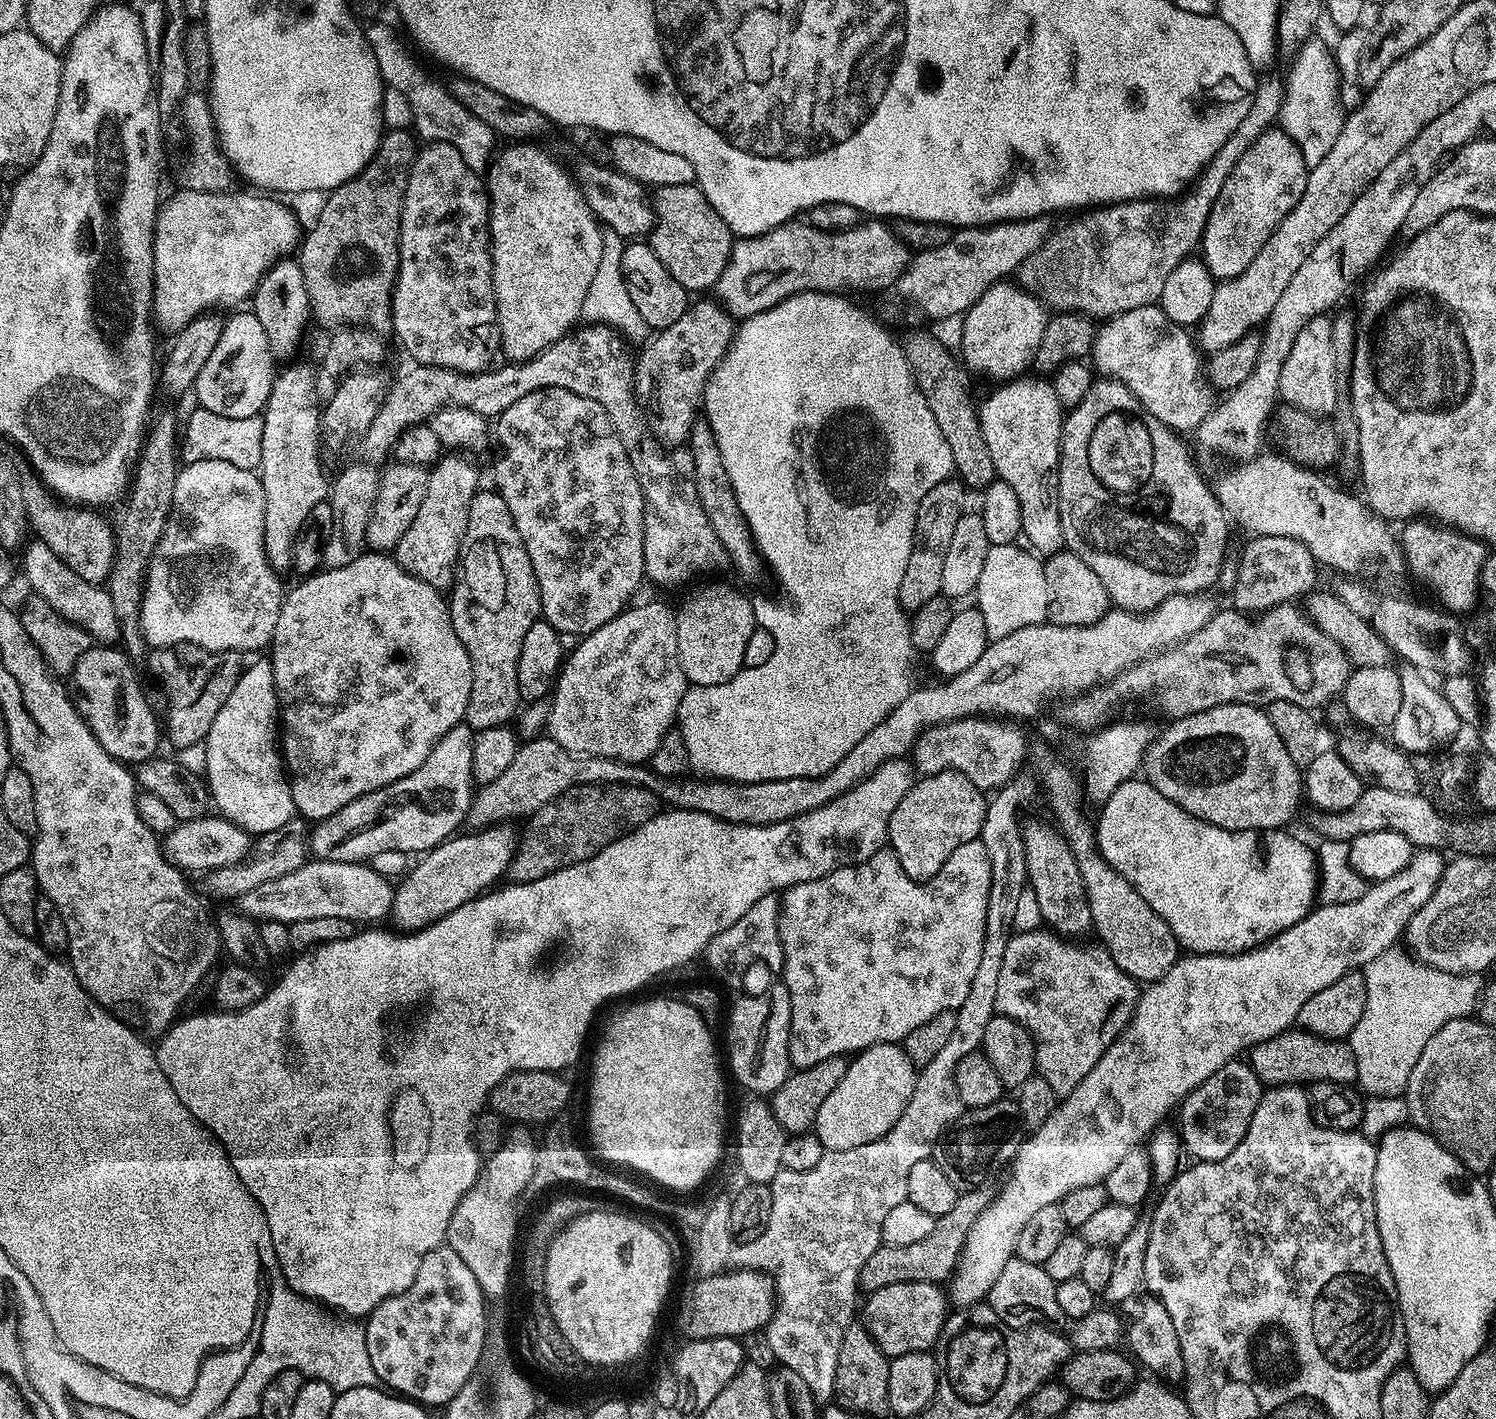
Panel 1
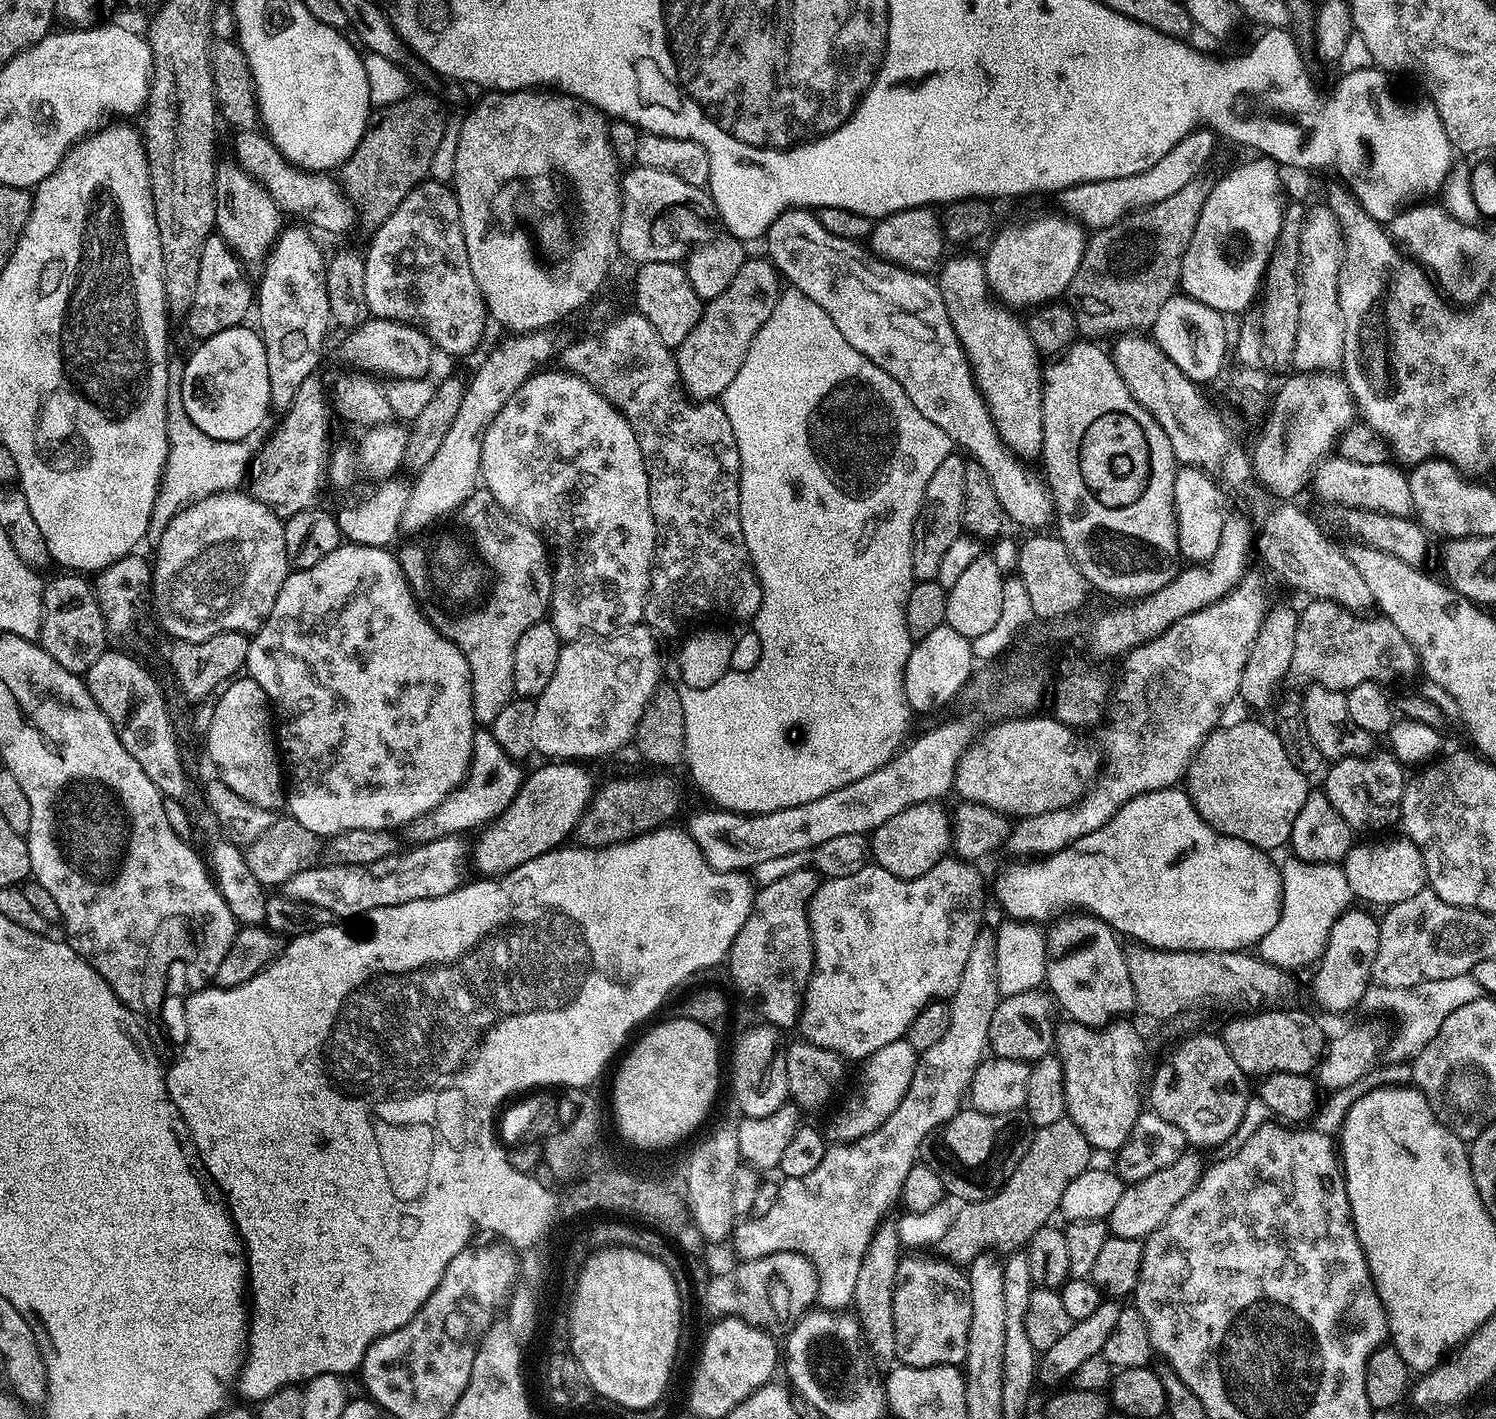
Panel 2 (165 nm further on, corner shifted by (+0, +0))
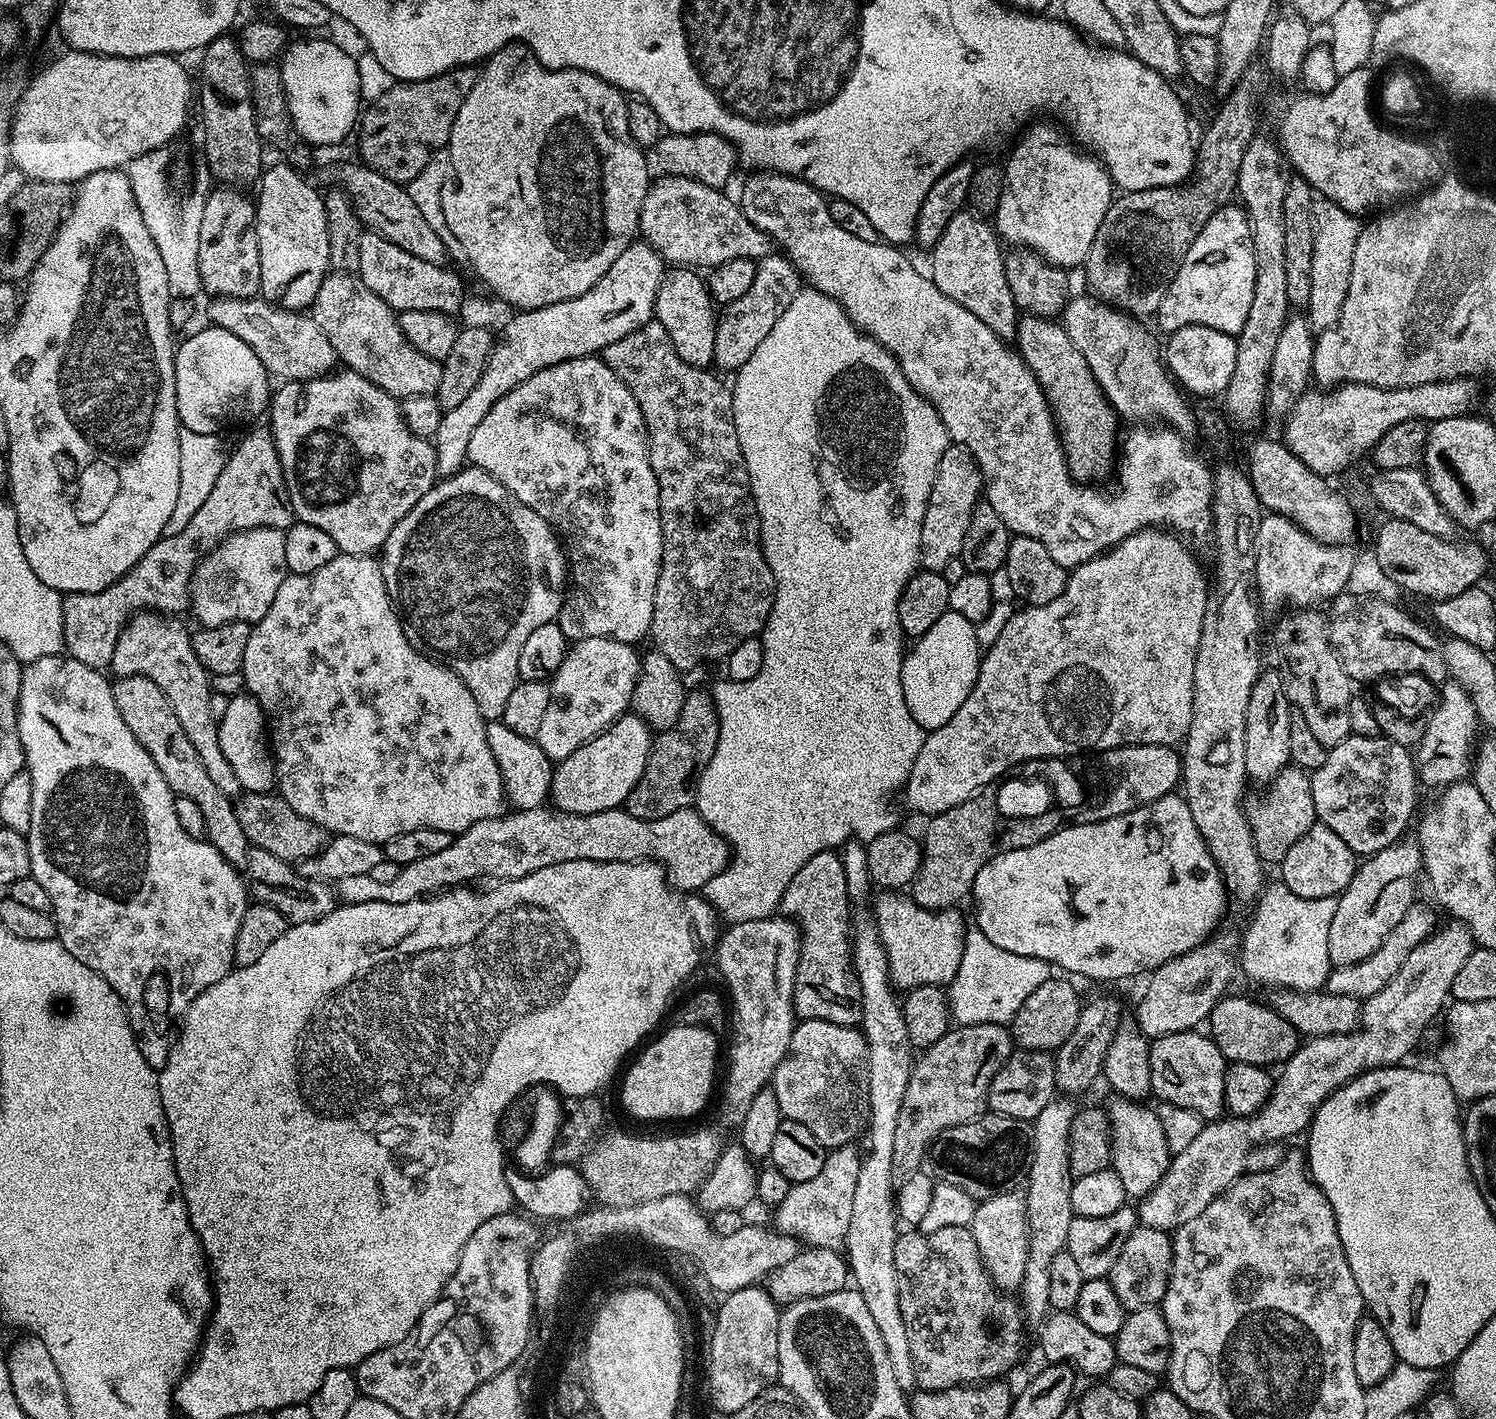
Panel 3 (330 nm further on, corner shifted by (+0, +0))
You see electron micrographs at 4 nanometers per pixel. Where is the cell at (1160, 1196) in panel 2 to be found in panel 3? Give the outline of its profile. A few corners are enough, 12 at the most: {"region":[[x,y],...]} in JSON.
{"region":[[1460,921],[1305,1039],[1253,1116],[1205,1123],[1138,1204],[1145,1228],[1198,1218],[1259,1144],[1305,1131],[1346,1082],[1399,1065],[1476,946]]}

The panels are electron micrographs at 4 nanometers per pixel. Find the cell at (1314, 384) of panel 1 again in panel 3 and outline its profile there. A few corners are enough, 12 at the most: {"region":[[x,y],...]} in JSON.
{"region":[[1317,199],[1309,324],[1338,322],[1362,224]]}

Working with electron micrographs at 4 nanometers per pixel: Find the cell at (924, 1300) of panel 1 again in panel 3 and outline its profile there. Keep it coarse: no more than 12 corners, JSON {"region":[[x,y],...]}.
{"region":[[971,1227],[897,1235],[917,1385],[996,1382],[1024,1352],[1021,1305]]}

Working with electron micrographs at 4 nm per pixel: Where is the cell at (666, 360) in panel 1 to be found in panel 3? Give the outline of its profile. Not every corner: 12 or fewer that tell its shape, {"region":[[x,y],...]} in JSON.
{"region":[[783,254],[716,321],[714,364],[740,368],[800,293]]}

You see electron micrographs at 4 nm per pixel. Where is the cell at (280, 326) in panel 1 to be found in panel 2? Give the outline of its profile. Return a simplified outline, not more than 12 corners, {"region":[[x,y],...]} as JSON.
{"region":[[217,163],[215,231],[237,259],[265,259],[282,231],[270,194]]}

